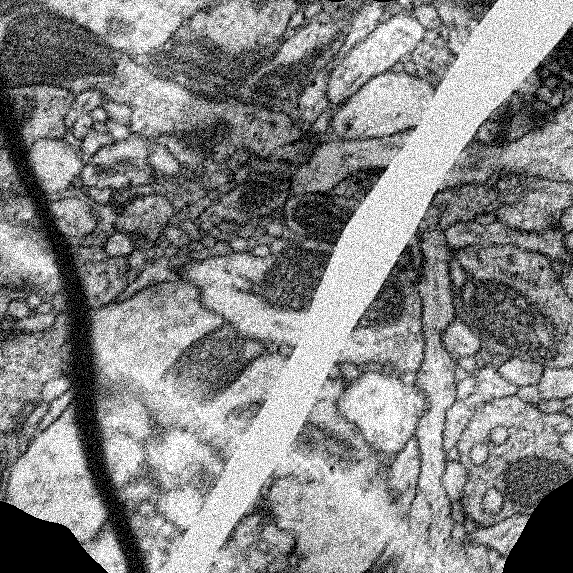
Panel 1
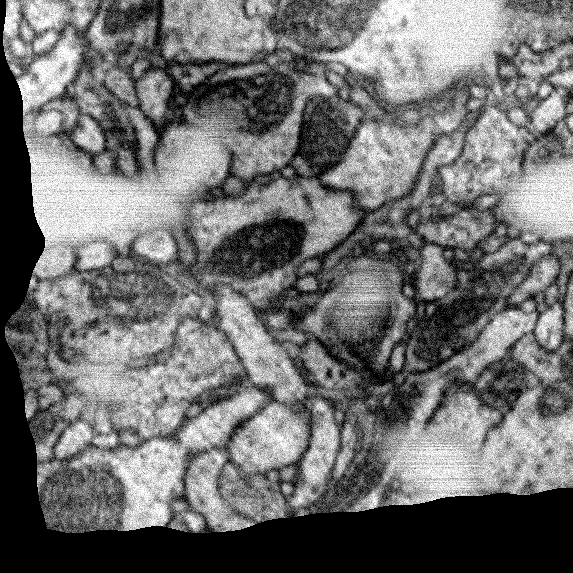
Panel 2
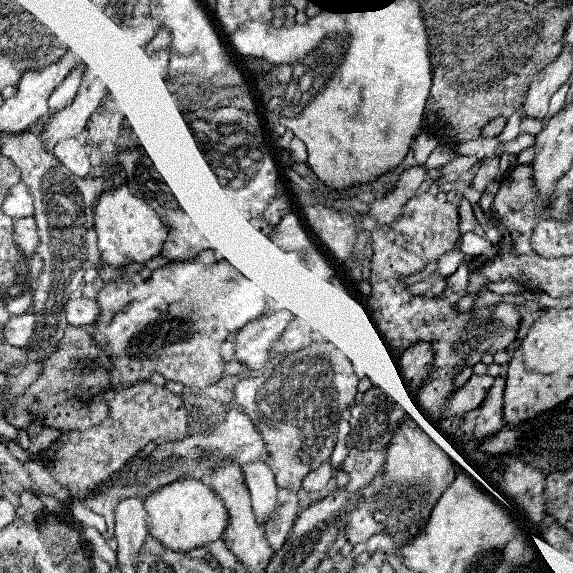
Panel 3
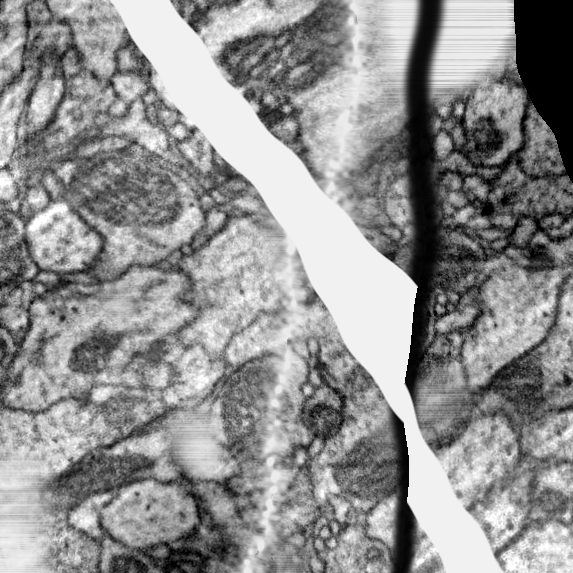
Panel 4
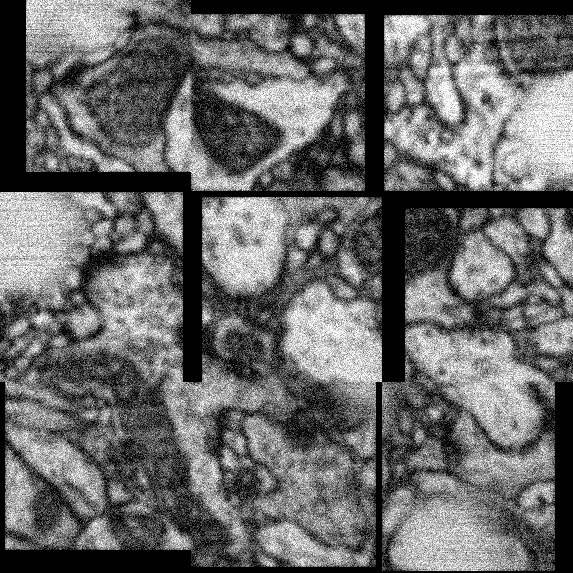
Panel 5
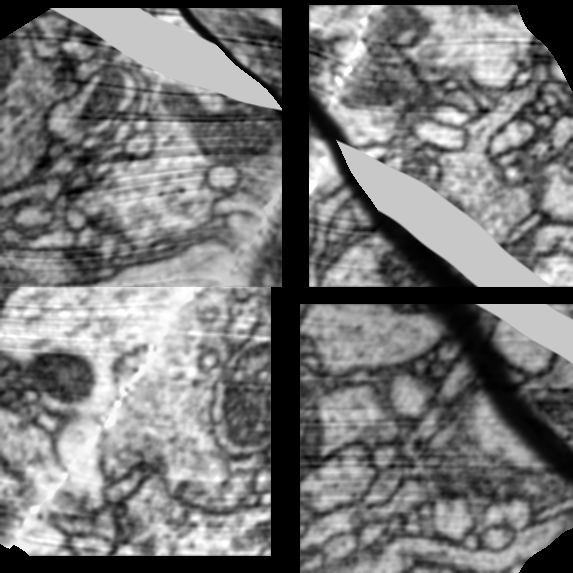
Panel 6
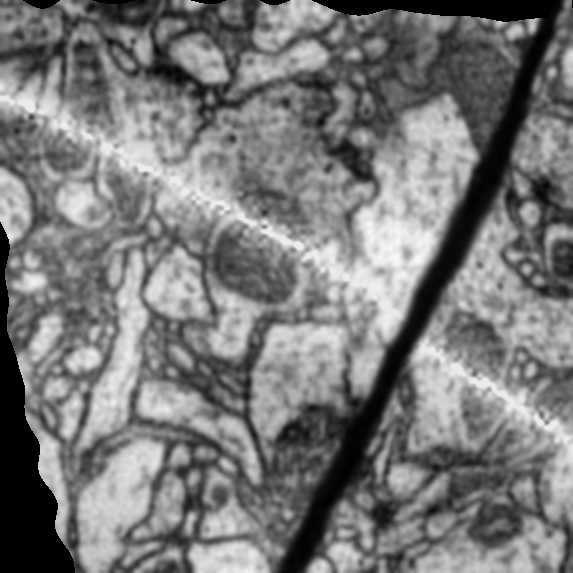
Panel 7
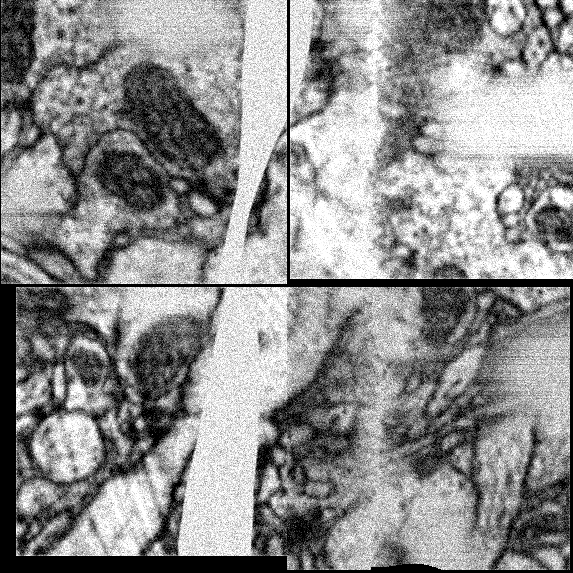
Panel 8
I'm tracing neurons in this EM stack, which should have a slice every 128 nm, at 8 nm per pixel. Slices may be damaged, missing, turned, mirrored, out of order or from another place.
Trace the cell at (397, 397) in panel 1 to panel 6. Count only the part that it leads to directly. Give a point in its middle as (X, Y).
(341, 479)

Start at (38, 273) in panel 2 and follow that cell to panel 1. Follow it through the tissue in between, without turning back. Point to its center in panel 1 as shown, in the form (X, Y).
(556, 383)

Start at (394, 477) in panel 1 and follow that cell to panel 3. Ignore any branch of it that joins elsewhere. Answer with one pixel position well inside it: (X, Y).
(107, 123)

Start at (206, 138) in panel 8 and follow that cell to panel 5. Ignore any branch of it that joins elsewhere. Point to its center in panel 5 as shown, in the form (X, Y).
(331, 182)

